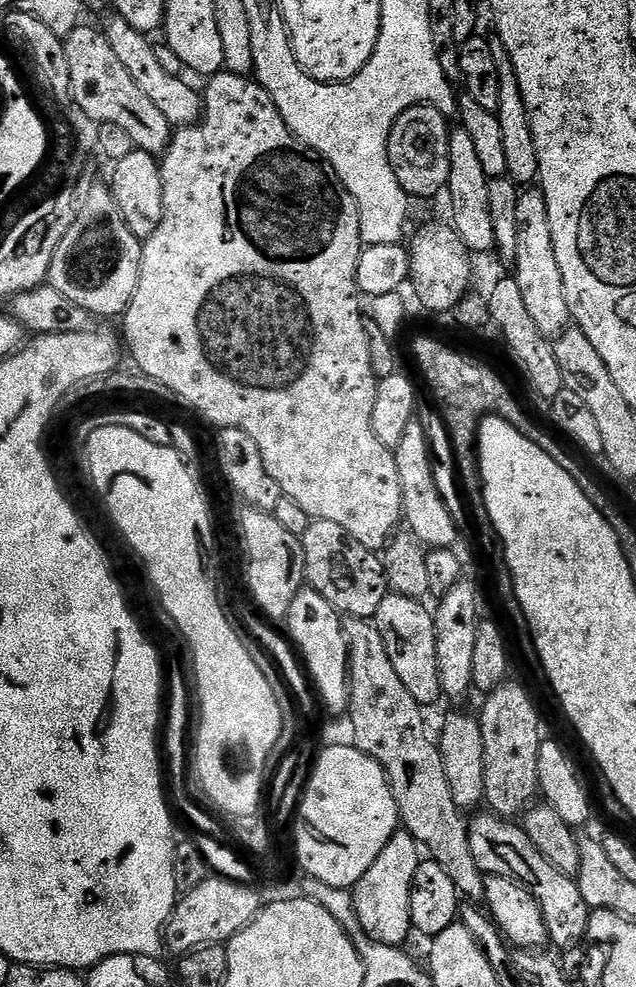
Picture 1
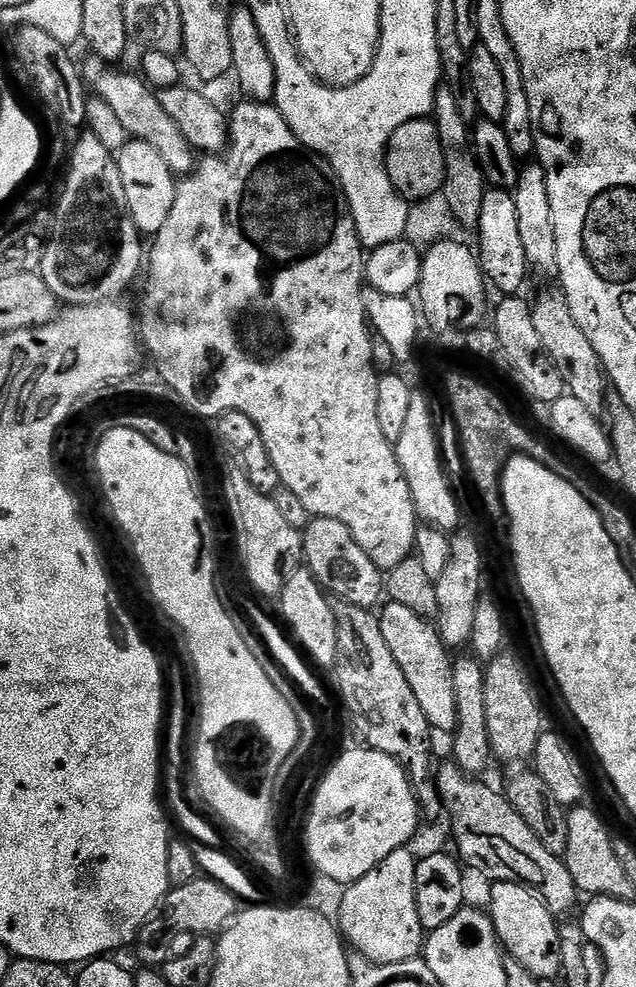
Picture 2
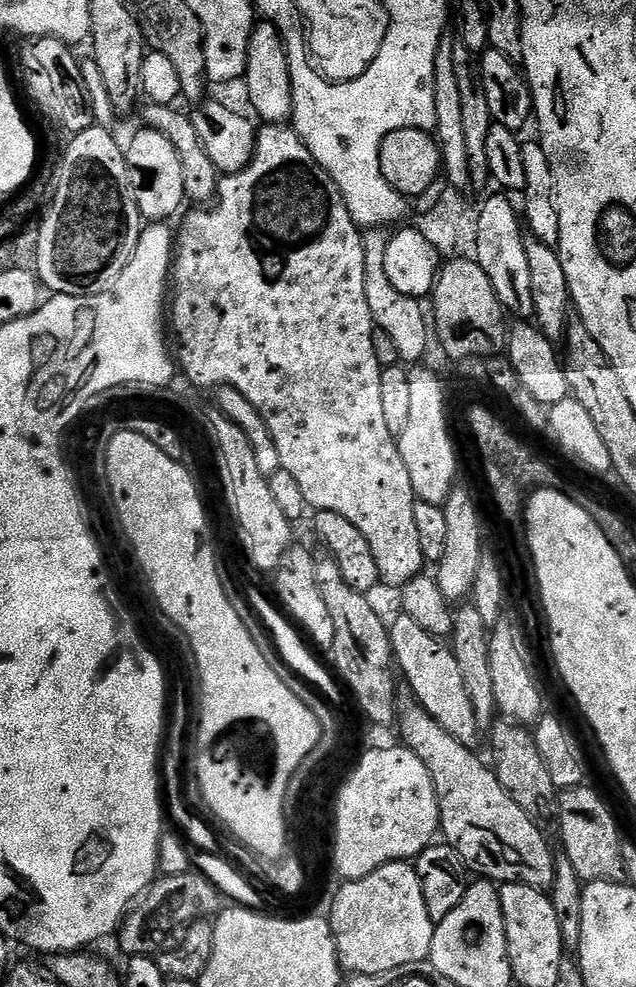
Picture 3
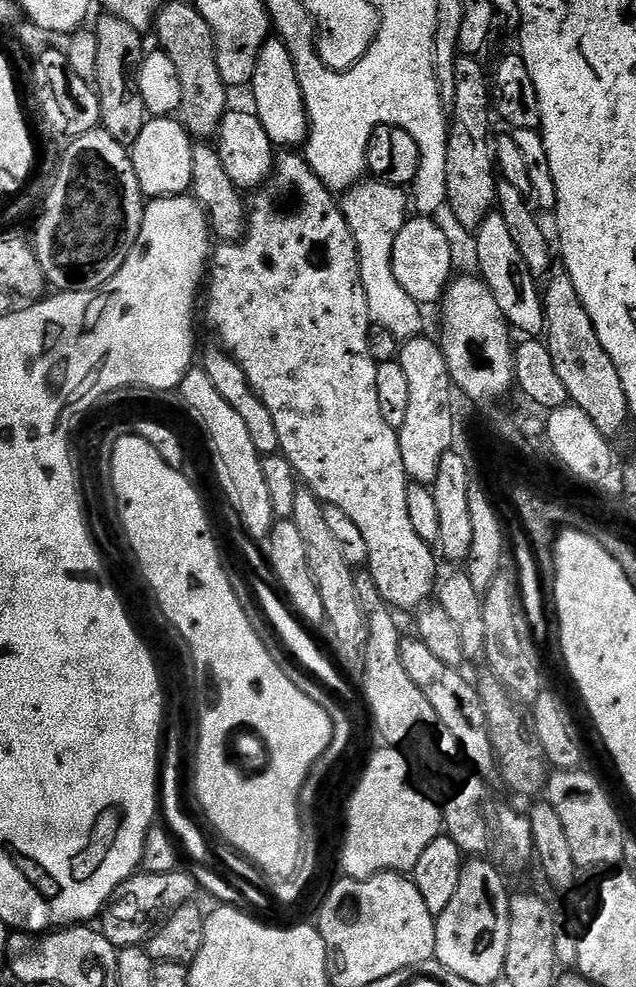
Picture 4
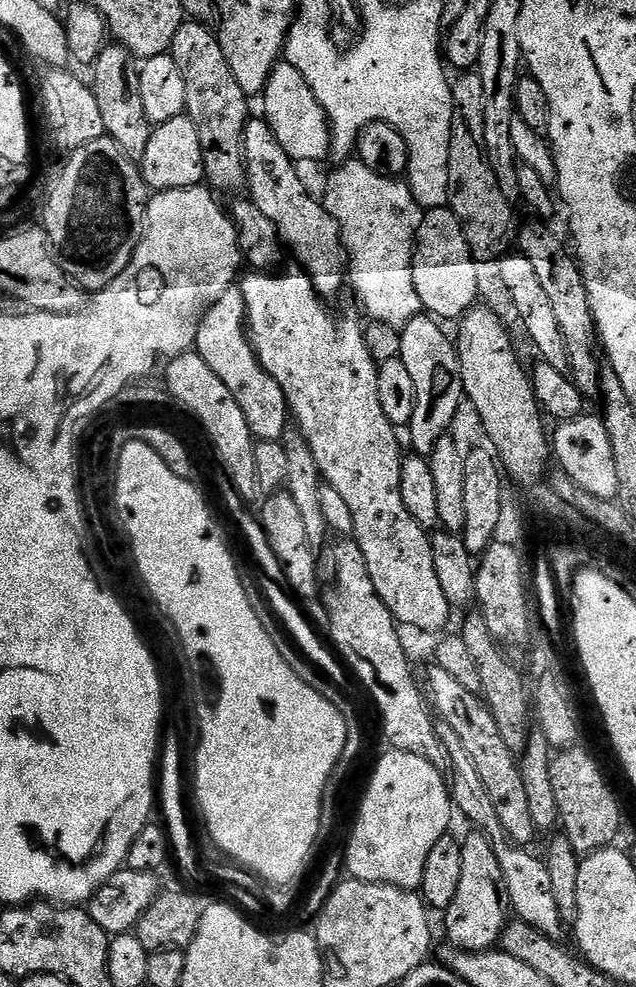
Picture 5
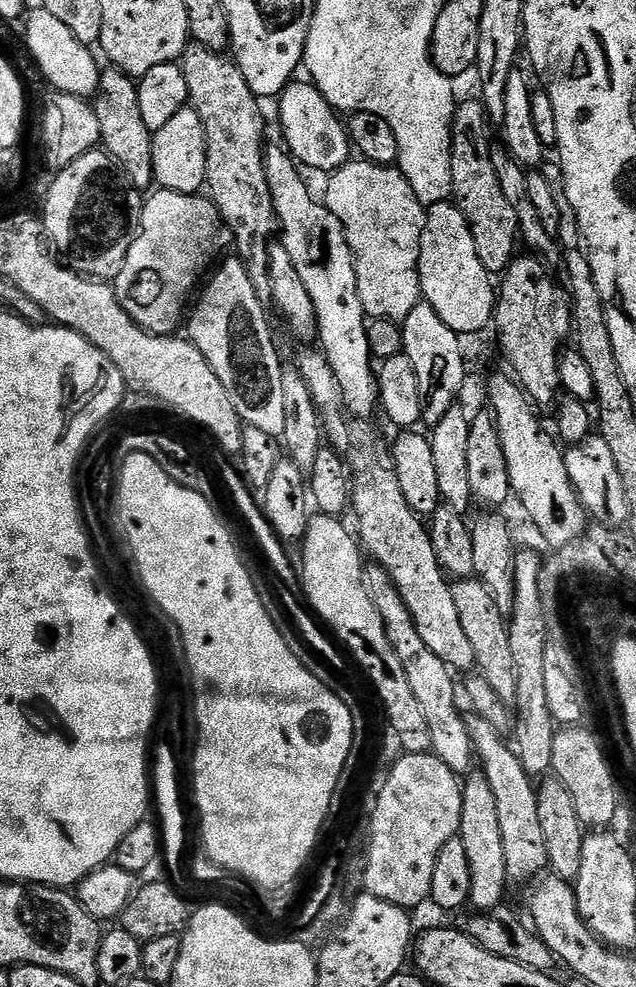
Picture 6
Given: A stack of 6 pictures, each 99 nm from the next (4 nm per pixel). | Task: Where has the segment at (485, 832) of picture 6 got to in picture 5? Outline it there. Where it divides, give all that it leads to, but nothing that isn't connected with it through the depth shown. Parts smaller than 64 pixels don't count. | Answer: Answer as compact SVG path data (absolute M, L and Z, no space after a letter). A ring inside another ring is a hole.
M471 835L462 840L462 878L454 902L443 913L444 928L451 947L466 952L487 952L499 945L504 926L510 920L510 905L506 878L502 878L502 866L498 866L494 846L482 835Z

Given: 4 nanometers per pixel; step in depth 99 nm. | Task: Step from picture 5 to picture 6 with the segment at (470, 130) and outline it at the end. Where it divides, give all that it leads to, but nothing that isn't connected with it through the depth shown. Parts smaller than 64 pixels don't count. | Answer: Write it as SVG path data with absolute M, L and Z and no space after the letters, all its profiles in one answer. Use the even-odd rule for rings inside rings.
M461 99L456 105L456 113L452 116L452 200L457 208L462 210L470 230L474 234L474 247L478 249L478 258L482 258L482 266L486 266L489 274L503 274L511 266L517 255L518 214L514 214L514 206L510 206L506 194L502 194L502 186L498 182L498 174L494 174L492 161L493 141L488 141L490 121L485 113L484 105L479 99Z

